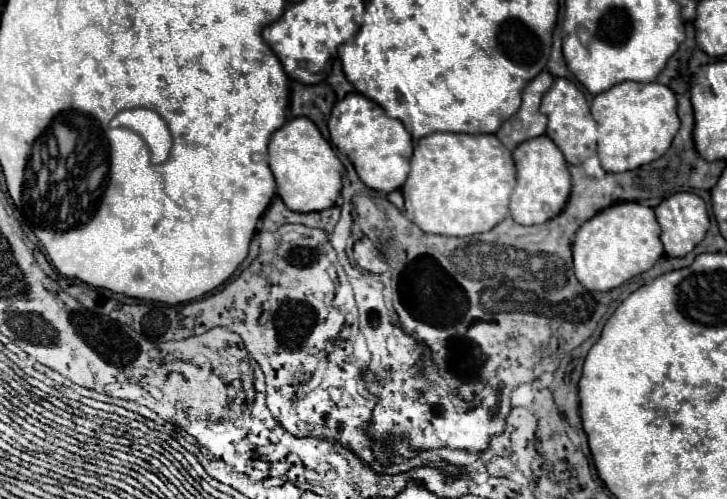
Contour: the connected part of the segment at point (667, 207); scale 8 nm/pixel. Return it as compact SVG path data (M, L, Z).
M674 193L656 209L656 219L662 227L664 251L670 257L684 257L706 235L710 227L706 203L694 193Z

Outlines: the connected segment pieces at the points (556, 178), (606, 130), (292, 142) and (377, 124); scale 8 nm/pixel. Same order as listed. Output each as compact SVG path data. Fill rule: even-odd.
M540 135L520 143L514 149L514 161L518 171L518 187L510 201L512 219L520 225L536 225L556 217L570 195L570 173L560 149L546 135Z
M624 81L600 93L592 101L592 117L598 123L598 157L608 173L622 173L662 157L680 127L676 95L660 83Z
M294 117L286 121L268 145L268 165L274 173L278 195L288 209L298 213L324 211L336 203L342 189L342 163L330 143L318 135L318 129L308 117Z
M348 93L348 97L344 97L342 101L338 101L332 109L332 117L328 119L328 129L330 129L330 139L332 143L338 147L340 153L348 155L354 163L354 169L360 177L360 181L364 185L368 185L370 189L382 191L382 193L390 193L396 191L404 185L406 177L408 177L408 169L410 169L410 157L412 157L412 137L410 133L404 129L404 125L398 119L392 119L386 115L386 111L376 105L374 101L370 101L368 97L360 95L360 93Z

